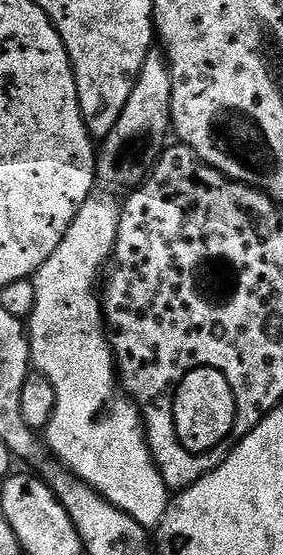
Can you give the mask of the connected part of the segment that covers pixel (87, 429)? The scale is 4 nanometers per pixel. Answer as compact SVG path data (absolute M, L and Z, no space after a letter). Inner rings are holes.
M110 192L91 194L88 201L76 212L76 220L72 220L56 252L52 252L52 256L48 256L45 264L32 275L36 288L36 308L32 308L28 319L30 360L33 369L43 374L56 392L54 415L44 431L44 442L49 453L51 450L59 458L55 459L65 469L77 476L80 481L88 483L113 506L128 512L132 520L147 528L154 528L162 521L172 494L150 455L142 412L135 406L134 399L120 389L118 364L114 360L114 350L110 346L102 313L102 300L96 293L100 279L114 253L116 236L120 228L122 208L119 199L114 198L117 197Z

